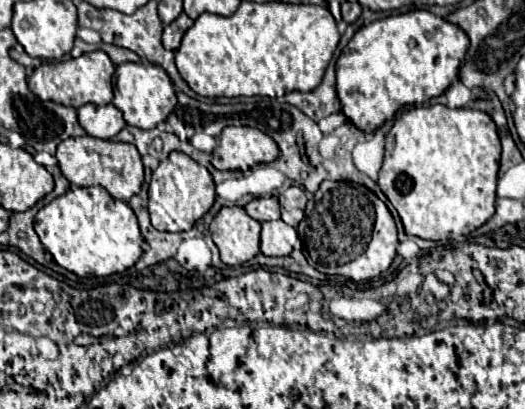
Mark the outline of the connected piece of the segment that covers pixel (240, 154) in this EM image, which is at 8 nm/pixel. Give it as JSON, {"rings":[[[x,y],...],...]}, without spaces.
{"rings":[[[225,127],[217,147],[213,151],[211,163],[221,171],[245,171],[259,163],[271,163],[279,155],[279,147],[275,145],[275,141],[253,127]]]}

